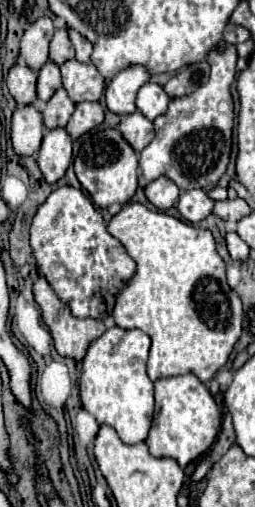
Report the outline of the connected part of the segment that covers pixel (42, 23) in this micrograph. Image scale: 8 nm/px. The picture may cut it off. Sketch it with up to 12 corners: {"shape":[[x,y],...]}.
{"shape":[[40,17],[24,31],[20,57],[38,71],[48,61],[54,35],[50,17]]}

